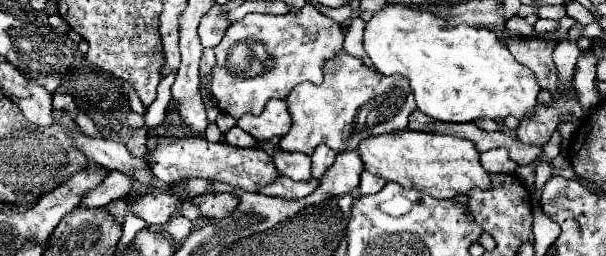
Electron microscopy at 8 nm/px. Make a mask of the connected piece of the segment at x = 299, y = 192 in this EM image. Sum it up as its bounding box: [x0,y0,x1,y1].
[259,175,319,199]

